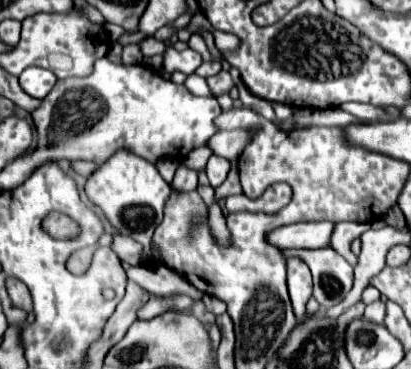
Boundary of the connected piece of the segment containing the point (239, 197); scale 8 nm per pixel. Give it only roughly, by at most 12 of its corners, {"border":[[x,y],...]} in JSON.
{"border":[[245,194],[225,198],[229,212],[253,212],[255,200]]}

